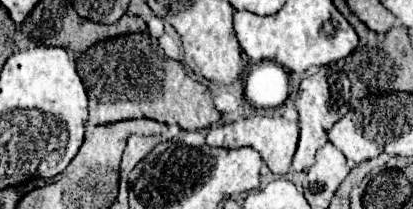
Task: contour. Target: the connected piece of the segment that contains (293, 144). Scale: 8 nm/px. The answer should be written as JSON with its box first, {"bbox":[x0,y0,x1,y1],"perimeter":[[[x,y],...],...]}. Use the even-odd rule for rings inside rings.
{"bbox":[206,79,300,175],"perimeter":[[[238,79],[232,84],[224,85],[230,87],[226,97],[213,96],[213,102],[221,113],[221,119],[211,125],[206,137],[206,143],[210,147],[226,147],[226,149],[238,149],[238,147],[254,147],[268,169],[276,175],[286,175],[294,157],[300,133],[298,113],[293,101],[288,98],[284,105],[274,109],[257,109],[253,107],[244,97],[243,83]],[[244,111],[258,111],[258,115],[248,115]],[[246,118],[246,119],[245,119]],[[230,124],[230,125],[226,125]]]}

